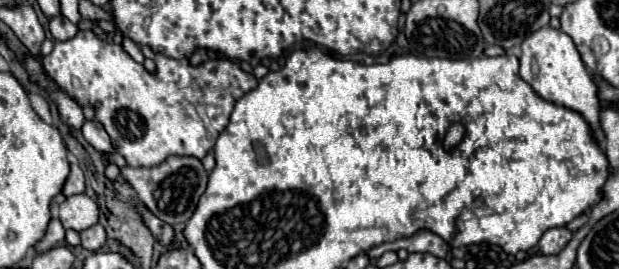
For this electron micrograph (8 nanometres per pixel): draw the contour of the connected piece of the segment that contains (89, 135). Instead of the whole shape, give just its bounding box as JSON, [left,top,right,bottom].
[82,121,114,155]

